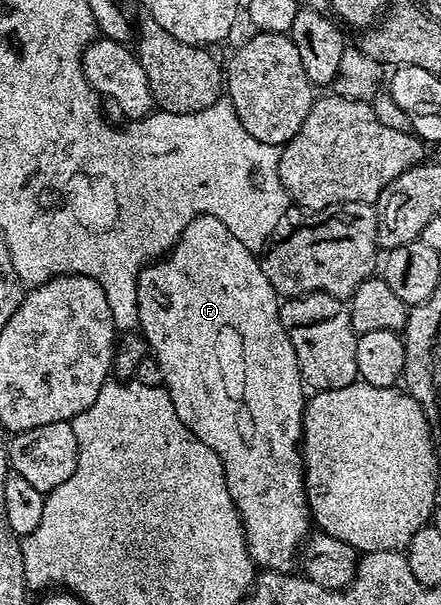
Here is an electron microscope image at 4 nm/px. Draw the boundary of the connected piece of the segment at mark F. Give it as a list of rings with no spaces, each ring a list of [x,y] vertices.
[[[201,214],[189,222],[165,256],[143,266],[136,284],[136,304],[137,329],[146,339],[156,364],[160,364],[176,416],[220,456],[228,492],[238,505],[255,567],[289,571],[312,530],[300,449],[302,409],[308,394],[292,340],[288,340],[284,324],[280,324],[280,296],[268,284],[261,261],[216,216]]]

